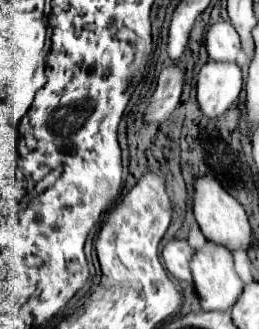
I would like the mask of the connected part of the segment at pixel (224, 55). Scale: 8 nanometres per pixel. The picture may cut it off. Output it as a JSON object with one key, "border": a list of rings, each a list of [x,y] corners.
{"border":[[[218,22],[208,28],[204,46],[209,60],[234,62],[240,52],[240,38],[230,22]]]}

